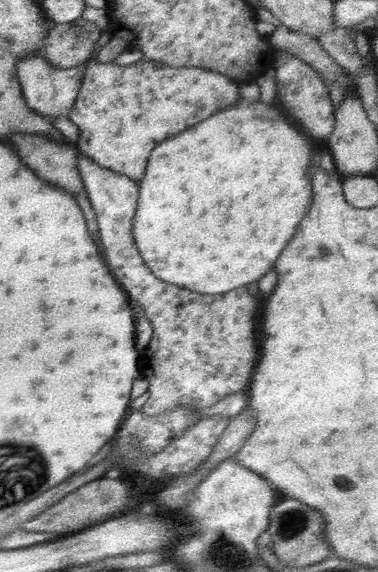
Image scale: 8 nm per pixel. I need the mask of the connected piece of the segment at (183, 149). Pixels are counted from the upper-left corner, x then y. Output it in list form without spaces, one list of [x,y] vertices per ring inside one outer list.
[[[262,102],[250,103],[250,105],[231,105],[228,109],[213,113],[204,121],[176,134],[172,139],[159,143],[148,158],[144,177],[139,181],[138,207],[133,219],[133,236],[136,247],[143,257],[150,271],[162,281],[184,285],[188,289],[198,293],[226,293],[236,287],[242,287],[246,283],[258,281],[264,273],[268,273],[274,267],[274,261],[278,259],[280,251],[288,245],[288,241],[294,237],[300,221],[306,217],[311,194],[311,163],[314,155],[314,145],[308,138],[298,132],[296,127],[286,119],[284,112],[275,103],[263,104]]]

